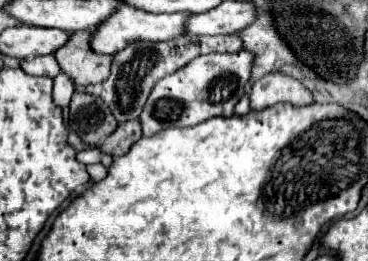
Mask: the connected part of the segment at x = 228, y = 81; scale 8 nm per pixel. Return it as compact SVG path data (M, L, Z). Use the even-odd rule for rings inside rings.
M244 50L236 54L212 52L194 58L184 68L156 82L140 114L142 134L154 136L164 128L186 128L196 126L214 116L232 116L234 106L246 94L244 86L250 78L250 70L252 70L252 54Z

